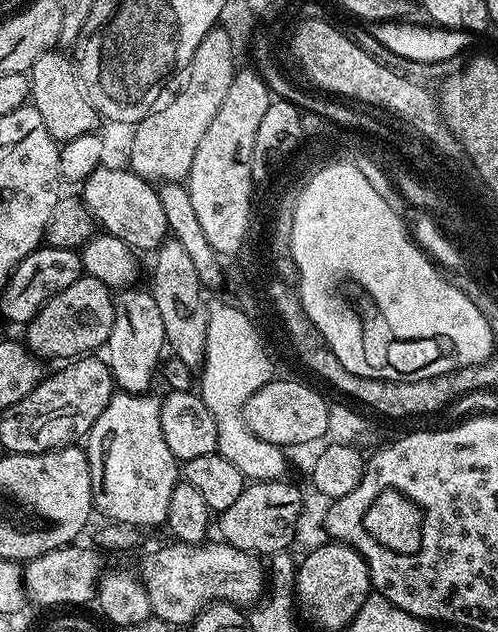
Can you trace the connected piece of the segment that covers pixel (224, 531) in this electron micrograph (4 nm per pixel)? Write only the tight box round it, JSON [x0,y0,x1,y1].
[219,479,300,555]

